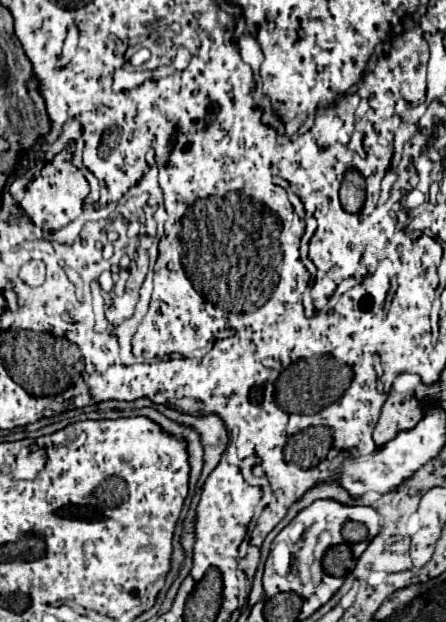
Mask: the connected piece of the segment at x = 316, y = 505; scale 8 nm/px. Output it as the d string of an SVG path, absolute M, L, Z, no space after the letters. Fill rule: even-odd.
M318 499L294 519L300 519L308 529L314 531L340 531L346 521L360 521L368 527L371 540L380 531L380 515L372 507L344 505L336 499Z

